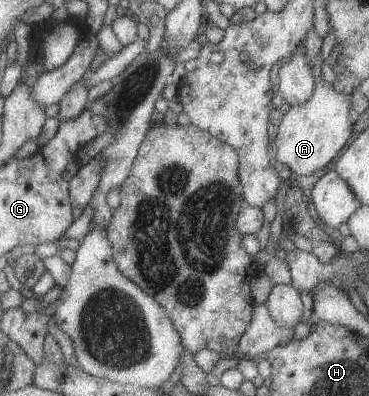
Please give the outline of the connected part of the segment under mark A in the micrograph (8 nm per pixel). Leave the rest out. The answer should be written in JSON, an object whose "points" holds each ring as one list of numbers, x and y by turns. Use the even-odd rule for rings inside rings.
{"points":[[321,77,314,82,314,90,309,99,304,104,291,106,271,133,273,161,281,161,291,173,299,175,311,175,314,171,323,169,339,149,344,149,351,135,352,126,347,118,349,96,343,92,335,93,331,84,324,83]]}

